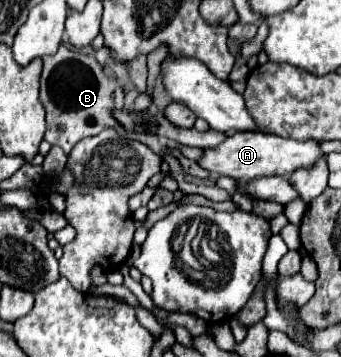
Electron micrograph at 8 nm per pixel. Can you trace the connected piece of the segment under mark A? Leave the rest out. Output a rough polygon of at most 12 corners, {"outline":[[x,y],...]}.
{"outline":[[232,133],[198,165],[240,183],[290,177],[322,157],[320,143]]}

